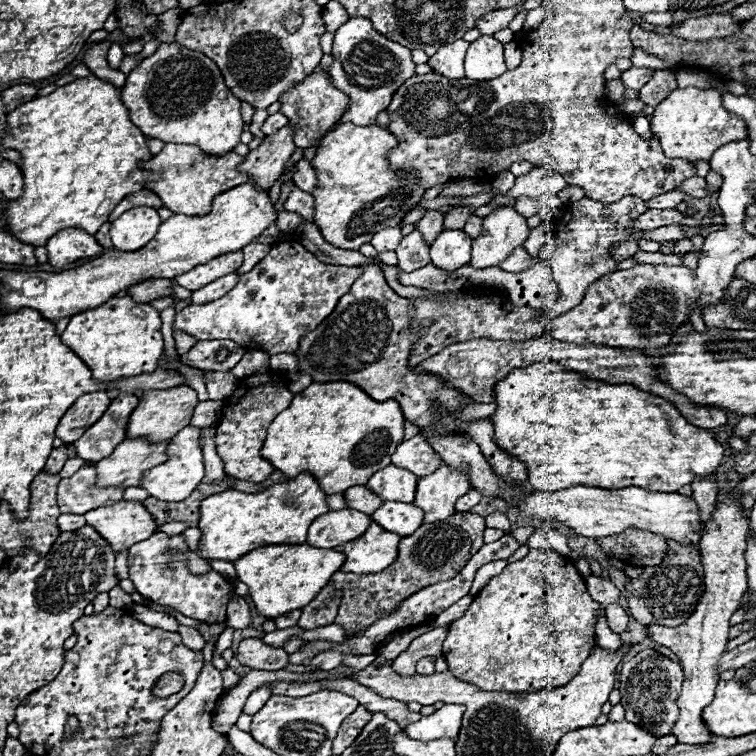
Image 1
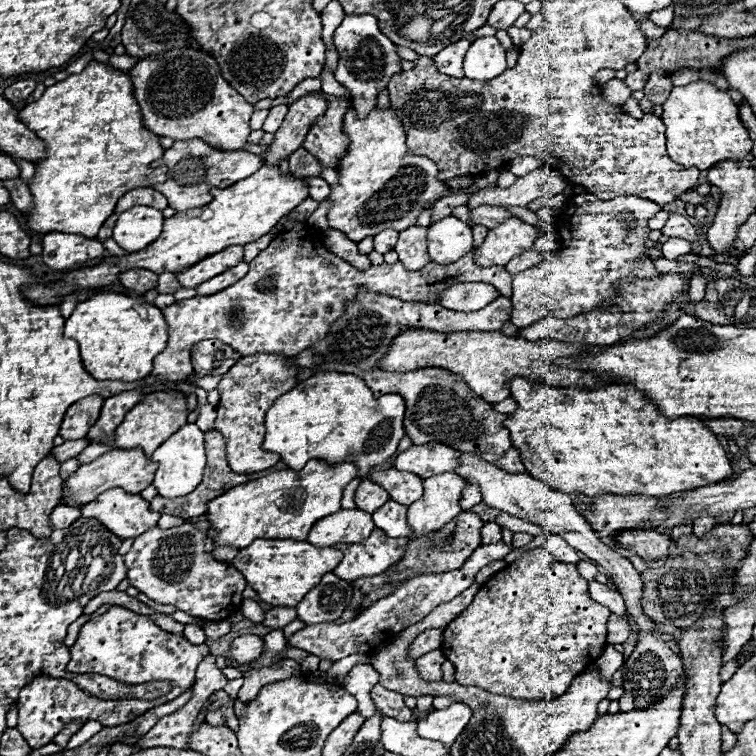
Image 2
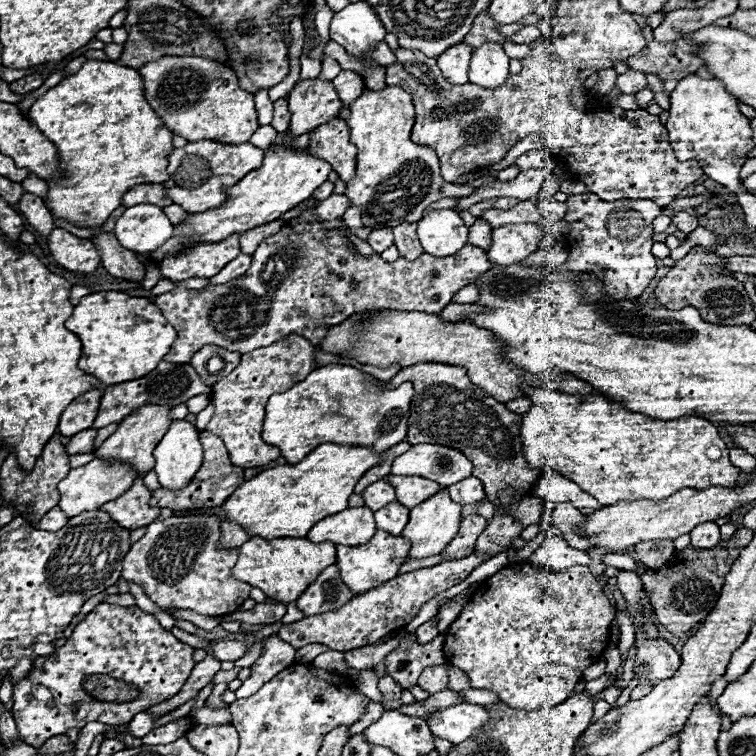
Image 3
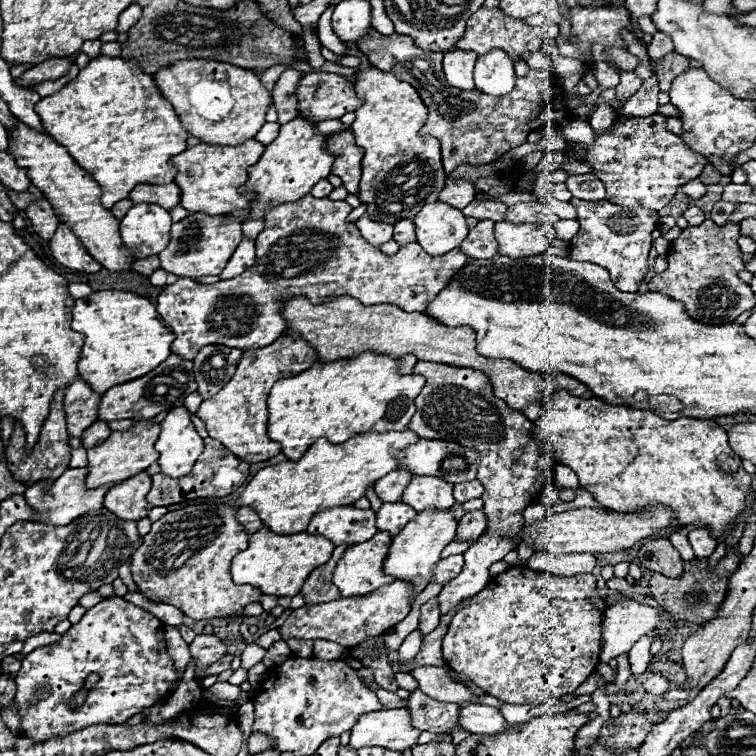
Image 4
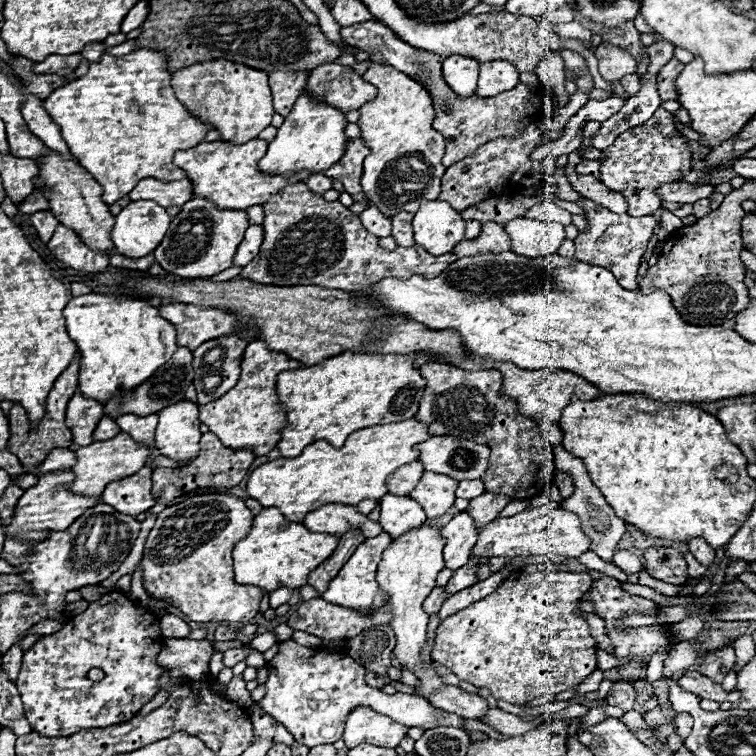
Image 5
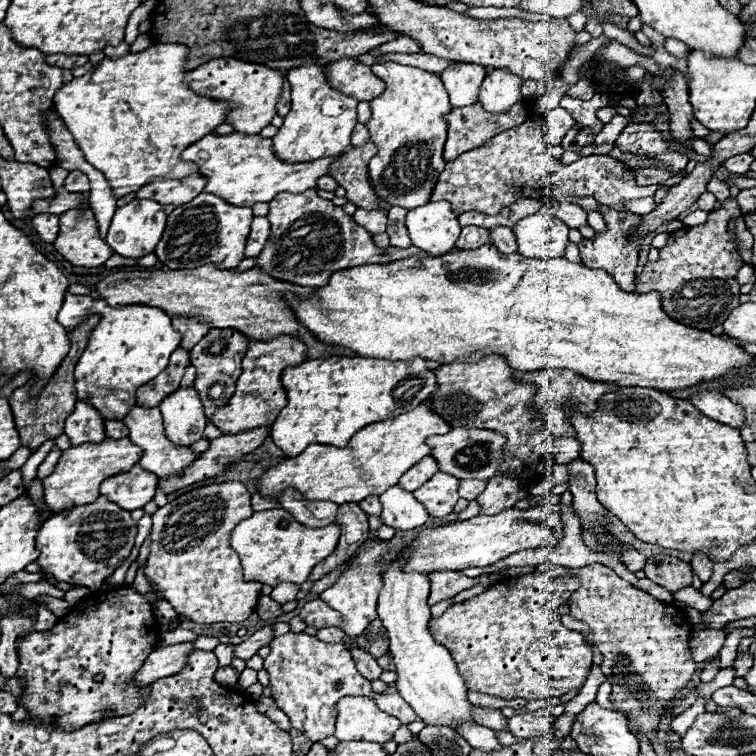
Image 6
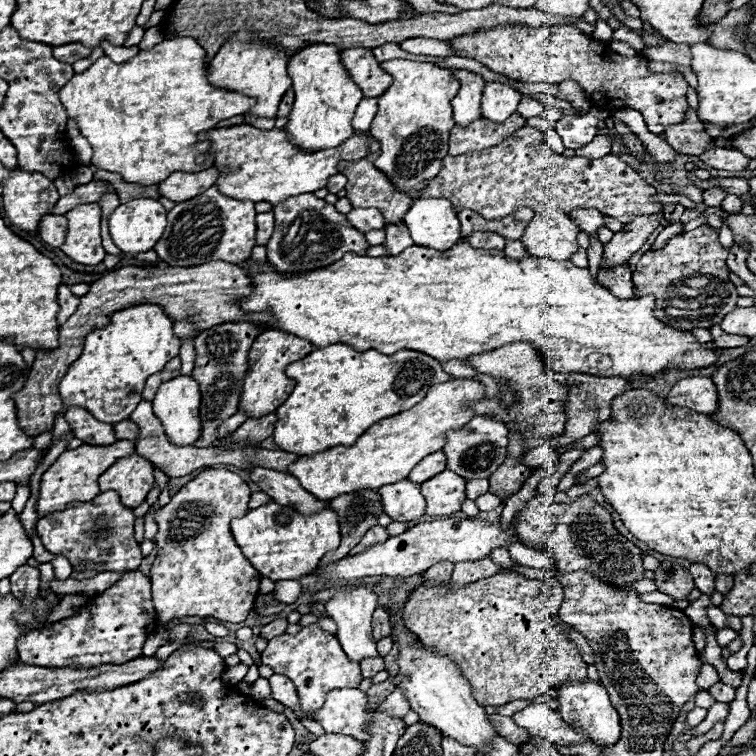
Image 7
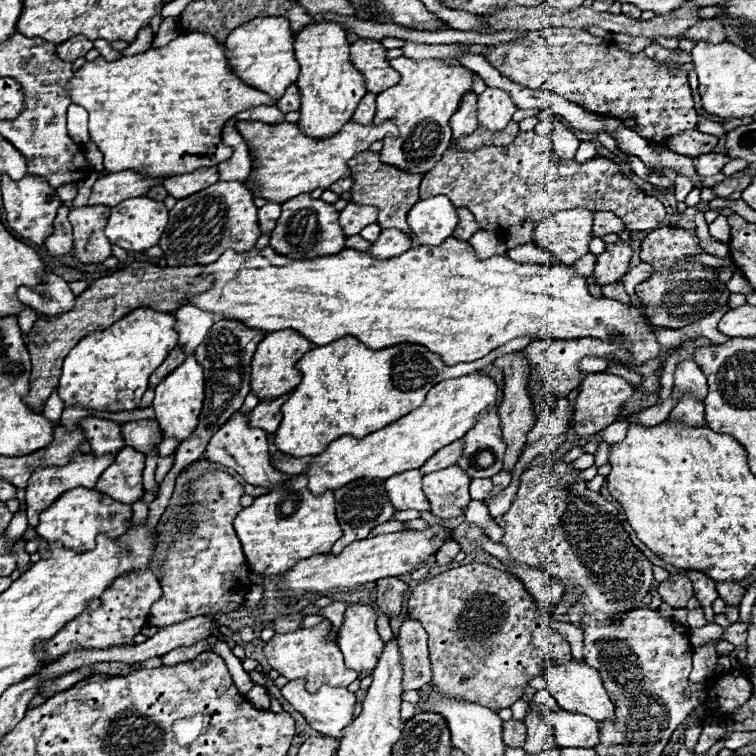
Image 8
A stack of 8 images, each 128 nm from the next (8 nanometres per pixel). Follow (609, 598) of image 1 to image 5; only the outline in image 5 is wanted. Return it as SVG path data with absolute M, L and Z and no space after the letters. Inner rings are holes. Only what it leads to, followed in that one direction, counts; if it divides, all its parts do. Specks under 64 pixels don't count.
M614 682L612 690L606 696L606 702L612 706L620 706L624 712L632 710L634 706L634 690L626 682Z

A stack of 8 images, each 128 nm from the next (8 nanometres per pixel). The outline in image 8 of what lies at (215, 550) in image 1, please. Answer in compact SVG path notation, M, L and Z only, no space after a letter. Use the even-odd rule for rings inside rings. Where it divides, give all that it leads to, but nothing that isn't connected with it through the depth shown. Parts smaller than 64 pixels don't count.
M466 374L436 384L426 394L424 406L408 412L408 416L402 416L400 420L360 440L352 436L342 436L340 440L332 442L322 454L314 456L308 466L308 472L302 472L308 478L308 490L320 496L326 490L342 488L344 484L358 478L386 480L404 470L408 472L412 468L420 468L430 456L434 456L434 452L452 444L468 432L468 428L474 426L476 416L488 406L496 404L496 392L496 382L490 376L480 374Z

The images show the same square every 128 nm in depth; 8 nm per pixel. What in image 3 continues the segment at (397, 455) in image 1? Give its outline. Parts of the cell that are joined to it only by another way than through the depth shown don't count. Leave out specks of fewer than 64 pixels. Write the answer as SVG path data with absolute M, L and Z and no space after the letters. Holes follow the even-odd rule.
M416 444L394 460L392 474L422 476L438 482L440 486L452 486L472 474L472 462L454 448L440 444Z

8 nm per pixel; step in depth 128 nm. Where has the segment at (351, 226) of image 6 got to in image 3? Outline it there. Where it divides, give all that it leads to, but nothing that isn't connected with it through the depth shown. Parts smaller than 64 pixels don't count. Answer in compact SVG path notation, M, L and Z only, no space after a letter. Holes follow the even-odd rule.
M306 200L306 204L308 208L302 216L288 220L282 232L258 246L248 272L238 280L202 290L182 290L176 286L172 292L154 300L164 318L178 332L176 342L164 356L166 362L188 364L192 354L204 344L216 344L246 354L270 346L294 332L318 346L330 326L342 324L352 314L368 308L438 314L460 288L472 284L476 276L492 268L486 252L470 244L456 256L434 258L422 254L414 262L398 258L390 264L378 254L372 258L354 256L342 230L326 230L316 220L314 208L318 202ZM266 296L270 296L268 306Z

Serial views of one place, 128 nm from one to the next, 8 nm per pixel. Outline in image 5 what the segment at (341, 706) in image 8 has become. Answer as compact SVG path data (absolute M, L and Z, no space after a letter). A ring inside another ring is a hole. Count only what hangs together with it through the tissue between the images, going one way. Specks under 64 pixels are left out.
M356 708L350 712L344 728L346 748L356 748L358 744L374 744L382 748L400 746L402 738L408 734L408 726L396 724L384 714L372 708Z

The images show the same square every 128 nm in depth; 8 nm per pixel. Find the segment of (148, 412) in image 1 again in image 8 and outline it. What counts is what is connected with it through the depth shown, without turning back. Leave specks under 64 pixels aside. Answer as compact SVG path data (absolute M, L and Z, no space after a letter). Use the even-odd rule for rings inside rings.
M76 452L76 456L66 466L48 466L48 468L36 470L32 474L32 478L28 480L28 486L26 486L26 514L28 514L28 524L36 526L40 512L44 512L46 508L50 508L64 492L68 492L72 488L88 488L88 490L92 490L96 486L96 480L100 478L100 474L112 464L114 458L116 458L114 454L94 456L92 452L88 452L88 454Z

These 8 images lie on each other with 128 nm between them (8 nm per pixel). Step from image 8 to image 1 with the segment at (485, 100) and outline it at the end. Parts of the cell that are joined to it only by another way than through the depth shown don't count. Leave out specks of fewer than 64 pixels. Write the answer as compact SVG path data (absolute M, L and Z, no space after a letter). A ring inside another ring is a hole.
M480 36L470 42L466 52L466 78L470 80L494 80L506 72L504 48L494 36Z

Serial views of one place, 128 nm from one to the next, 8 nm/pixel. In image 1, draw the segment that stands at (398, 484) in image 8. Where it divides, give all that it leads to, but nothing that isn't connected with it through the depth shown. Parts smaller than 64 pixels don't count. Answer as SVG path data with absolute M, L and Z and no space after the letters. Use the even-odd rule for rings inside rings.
M384 502L374 514L372 520L378 522L384 530L398 536L410 536L424 522L424 512L414 504L404 502Z

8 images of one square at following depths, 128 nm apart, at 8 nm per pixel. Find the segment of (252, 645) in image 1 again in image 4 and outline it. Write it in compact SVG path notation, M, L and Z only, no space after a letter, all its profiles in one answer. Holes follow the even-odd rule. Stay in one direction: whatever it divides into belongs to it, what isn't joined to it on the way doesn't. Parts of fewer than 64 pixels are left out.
M202 634L202 636L194 638L194 642L190 644L190 652L196 658L196 670L202 670L202 668L218 662L220 658L224 658L228 654L228 648L218 636Z

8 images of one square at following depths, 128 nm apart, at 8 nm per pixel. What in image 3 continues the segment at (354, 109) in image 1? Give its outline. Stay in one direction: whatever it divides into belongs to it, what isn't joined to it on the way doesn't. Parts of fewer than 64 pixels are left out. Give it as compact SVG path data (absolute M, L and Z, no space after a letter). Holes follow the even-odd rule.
M366 2L348 4L344 10L334 14L330 24L330 38L344 46L350 56L358 58L368 68L380 66L376 60L364 58L364 54L376 48L376 44L384 42L384 36L386 30L380 18Z

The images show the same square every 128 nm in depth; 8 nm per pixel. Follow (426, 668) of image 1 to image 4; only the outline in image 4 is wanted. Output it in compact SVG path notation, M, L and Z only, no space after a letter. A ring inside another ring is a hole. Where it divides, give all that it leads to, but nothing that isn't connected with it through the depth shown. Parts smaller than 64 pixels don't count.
M422 666L422 668L416 668L412 672L412 676L418 680L420 690L434 700L452 702L452 704L458 704L458 706L472 704L470 698L474 694L464 684L452 682L448 678L448 672L450 670L446 666Z

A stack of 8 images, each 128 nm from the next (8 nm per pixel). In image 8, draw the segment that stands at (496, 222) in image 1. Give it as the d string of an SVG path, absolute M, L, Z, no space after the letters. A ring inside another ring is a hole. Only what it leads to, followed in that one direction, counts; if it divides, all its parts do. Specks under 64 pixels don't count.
M586 208L560 210L550 218L544 218L534 228L532 242L552 252L562 264L574 264L574 260L588 254L588 242L592 240L592 212Z

